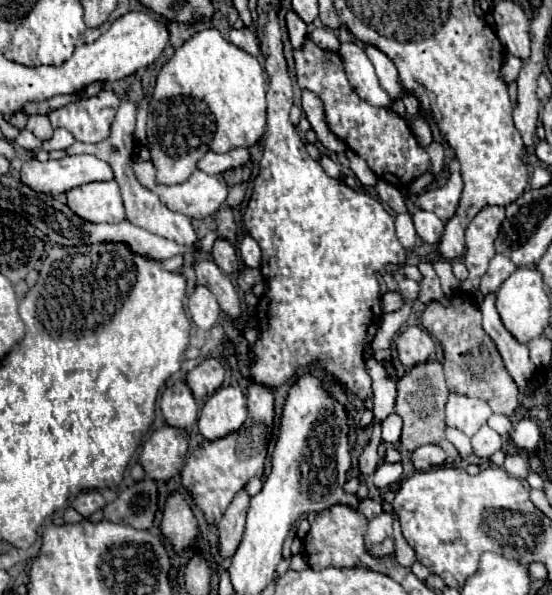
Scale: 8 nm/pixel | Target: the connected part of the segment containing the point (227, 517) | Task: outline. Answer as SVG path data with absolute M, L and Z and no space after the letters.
M239 490L233 498L233 502L229 504L227 512L223 514L221 522L219 522L219 548L221 548L221 556L233 556L243 530L245 530L245 516L247 516L247 508L249 508L249 500L251 496L247 494L247 490Z

